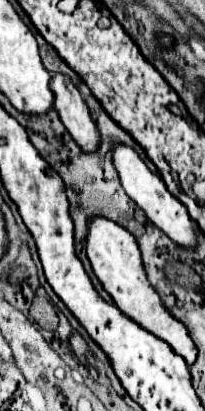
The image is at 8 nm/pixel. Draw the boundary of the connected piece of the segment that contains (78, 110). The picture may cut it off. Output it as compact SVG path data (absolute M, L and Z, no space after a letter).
M51 73L51 91L55 95L53 107L57 109L69 135L83 147L83 151L95 151L99 145L99 133L89 117L87 103L83 101L75 83L61 73Z

